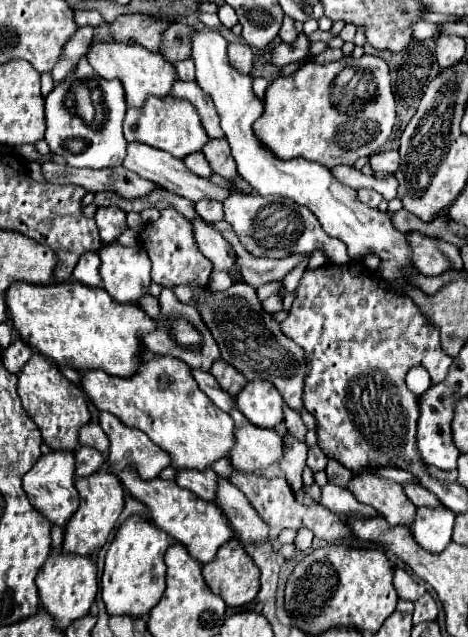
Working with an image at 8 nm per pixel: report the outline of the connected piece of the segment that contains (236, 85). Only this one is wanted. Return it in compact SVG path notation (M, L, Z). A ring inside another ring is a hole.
M195 31L191 37L193 45L193 61L197 67L197 83L203 87L203 91L213 99L221 129L225 133L225 141L231 147L231 155L237 163L239 175L259 193L259 195L279 195L289 197L299 205L305 205L311 209L317 217L321 227L329 237L337 237L347 245L347 251L351 257L365 257L367 253L377 253L381 257L379 271L383 279L387 281L407 281L403 273L399 271L401 265L411 263L409 249L405 243L405 237L401 231L397 231L389 217L381 213L379 209L365 207L359 199L355 189L339 183L333 179L331 171L319 163L307 161L303 157L297 159L279 159L271 149L267 149L255 135L253 123L263 115L265 103L259 99L251 85L253 75L241 75L237 69L233 69L227 63L227 41L219 31Z

